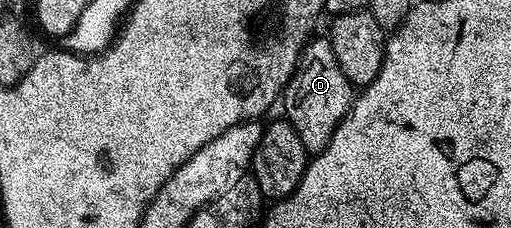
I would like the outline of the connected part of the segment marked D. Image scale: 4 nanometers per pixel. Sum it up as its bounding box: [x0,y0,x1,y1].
[281,36,353,155]

